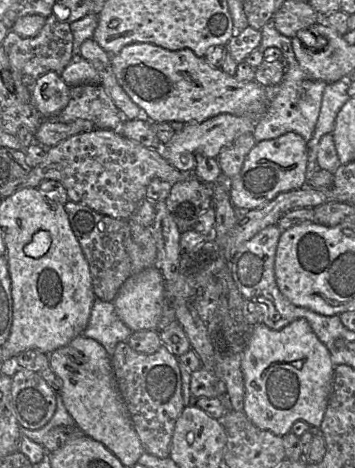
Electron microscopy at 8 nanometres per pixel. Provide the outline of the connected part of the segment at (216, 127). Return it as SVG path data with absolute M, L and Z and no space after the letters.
M223 113L202 123L190 122L185 124L182 130L176 131L172 139L166 145L163 145L161 151L168 162L176 169L193 174L200 157L217 158L220 152L239 136L252 133L257 121L249 117Z

